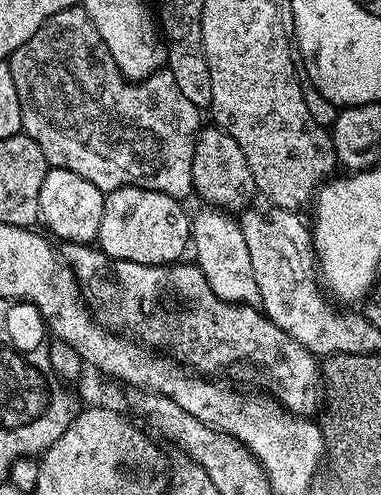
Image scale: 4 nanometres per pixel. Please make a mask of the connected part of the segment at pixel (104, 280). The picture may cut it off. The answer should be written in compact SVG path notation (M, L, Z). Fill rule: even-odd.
M71 244L66 250L65 262L78 285L82 301L93 315L94 321L103 329L119 336L134 336L144 347L166 352L174 361L190 368L196 375L228 374L239 382L248 382L251 385L248 387L258 388L270 394L289 414L298 414L300 418L310 419L315 413L316 415L320 413L324 405L320 359L301 344L297 344L297 340L293 340L289 332L277 328L277 324L273 324L273 320L269 320L262 309L241 306L237 302L226 302L218 298L213 288L209 288L199 266L194 264L146 266L136 262L116 260L91 244ZM159 286L164 286L165 289L175 293L180 306L176 314L159 306Z

